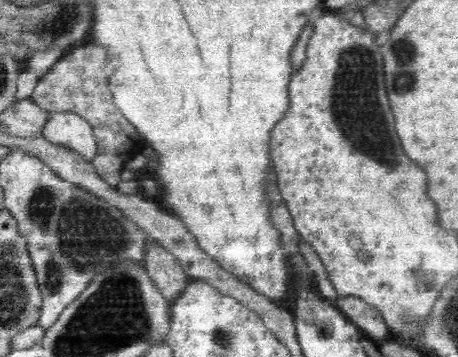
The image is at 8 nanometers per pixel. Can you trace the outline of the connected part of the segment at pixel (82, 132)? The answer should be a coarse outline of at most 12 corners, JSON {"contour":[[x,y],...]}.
{"contour":[[50,112],[43,134],[88,162],[97,156],[91,124]]}

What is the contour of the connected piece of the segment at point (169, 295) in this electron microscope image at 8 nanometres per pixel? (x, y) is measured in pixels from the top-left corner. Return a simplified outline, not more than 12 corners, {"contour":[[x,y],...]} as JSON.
{"contour":[[154,240],[143,266],[170,304],[193,280]]}

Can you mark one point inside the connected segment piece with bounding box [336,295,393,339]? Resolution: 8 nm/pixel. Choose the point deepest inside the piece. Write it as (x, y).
(365, 316)

